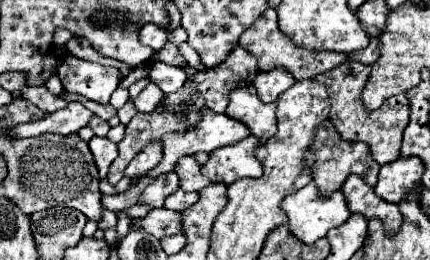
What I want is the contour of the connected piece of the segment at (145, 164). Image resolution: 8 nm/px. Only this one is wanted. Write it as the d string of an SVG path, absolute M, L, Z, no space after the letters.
M151 142L151 144L147 144L147 146L129 162L125 174L127 174L129 178L143 176L143 174L147 174L149 170L153 170L159 162L161 162L161 144L159 144L159 142L155 142L155 144Z

